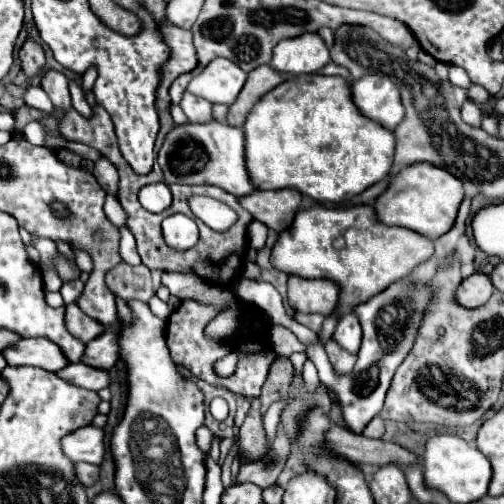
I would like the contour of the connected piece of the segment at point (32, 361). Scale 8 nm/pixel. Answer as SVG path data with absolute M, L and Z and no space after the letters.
M23 338L15 346L3 350L9 366L37 366L57 372L69 364L61 348L47 338Z

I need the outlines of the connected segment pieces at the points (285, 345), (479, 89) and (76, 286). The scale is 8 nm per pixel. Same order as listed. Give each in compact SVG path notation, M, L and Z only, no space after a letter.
M271 326L269 344L277 354L285 354L285 356L289 356L293 352L303 352L305 354L305 350L307 350L307 346L301 344L301 340L297 340L293 336L293 332L283 328L283 326Z
M471 84L469 90L467 90L467 96L477 102L477 104L487 104L489 102L489 92L483 88L483 86L477 86L477 84Z
M73 280L73 282L65 282L61 288L61 296L65 300L65 304L73 304L77 302L77 298L83 294L85 284L81 280Z

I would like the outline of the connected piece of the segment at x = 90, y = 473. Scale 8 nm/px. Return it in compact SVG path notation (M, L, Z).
M79 462L79 464L75 464L75 472L77 472L81 484L85 484L85 486L93 486L99 480L99 466L95 466L95 464Z

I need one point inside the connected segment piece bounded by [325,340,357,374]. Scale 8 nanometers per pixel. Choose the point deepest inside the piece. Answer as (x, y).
(343, 362)

